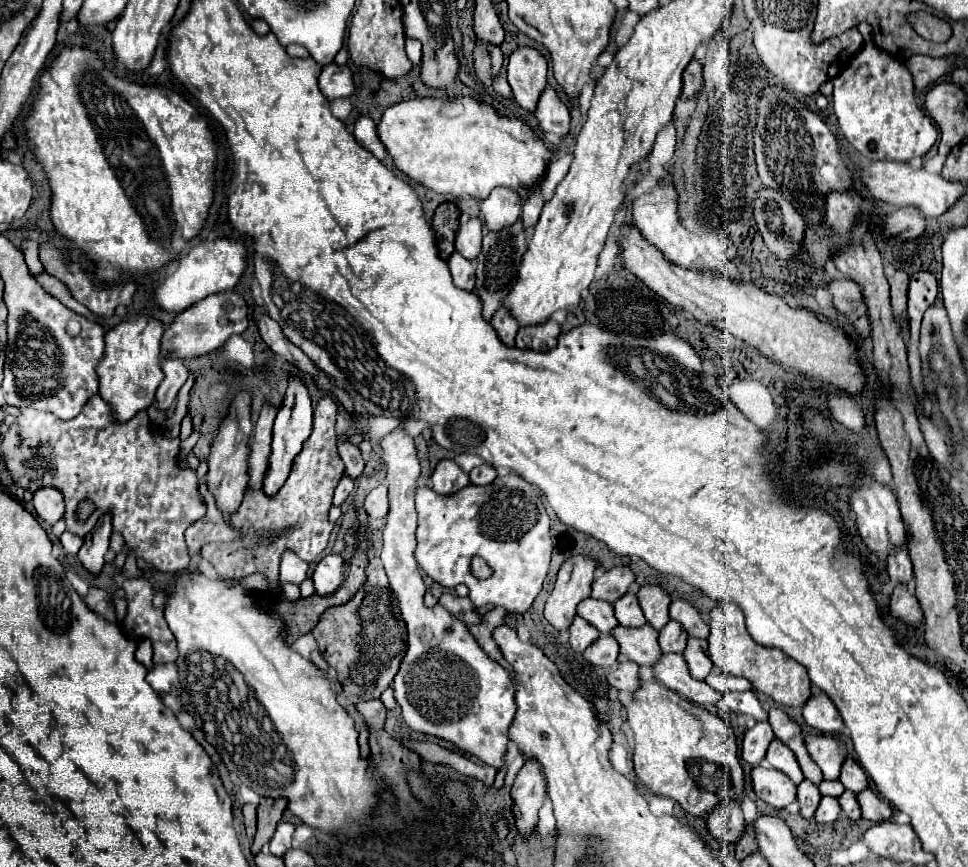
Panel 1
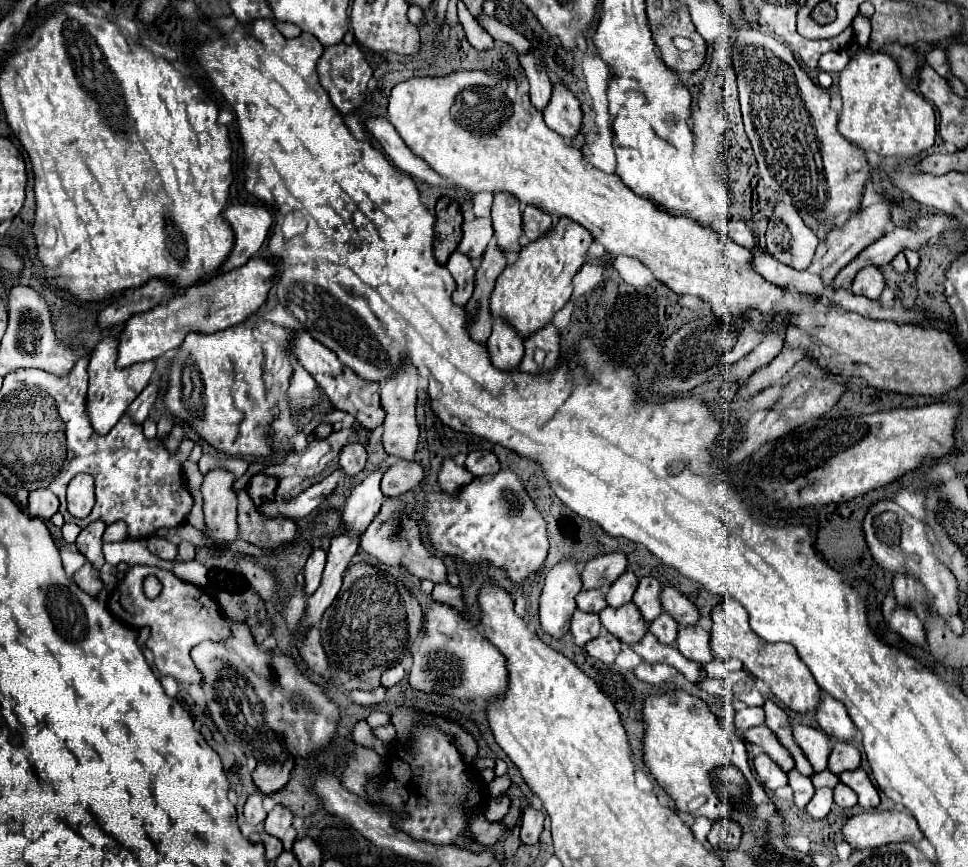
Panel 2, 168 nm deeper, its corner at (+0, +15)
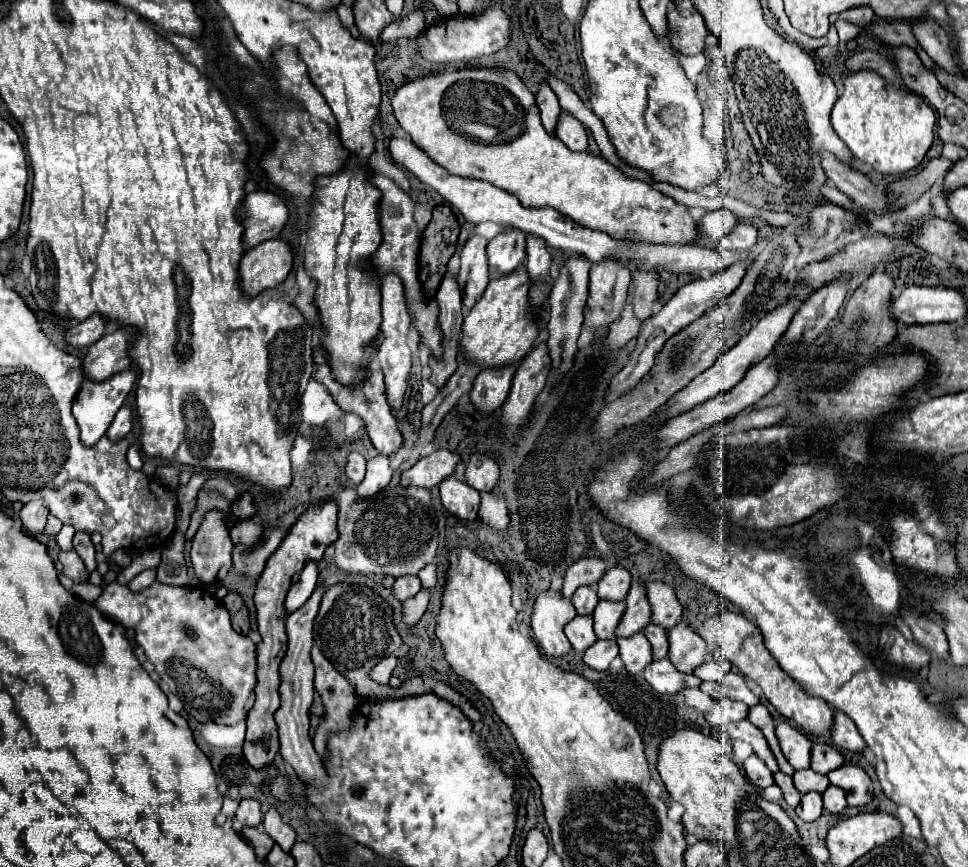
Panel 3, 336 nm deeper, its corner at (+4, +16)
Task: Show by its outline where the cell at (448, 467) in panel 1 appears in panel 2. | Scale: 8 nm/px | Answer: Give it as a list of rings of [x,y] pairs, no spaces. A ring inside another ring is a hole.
[[[446,459],[442,463],[442,469],[438,473],[438,483],[440,483],[440,489],[454,495],[458,493],[460,489],[464,489],[468,483],[472,483],[472,475],[464,469],[464,467],[458,467],[452,459]]]

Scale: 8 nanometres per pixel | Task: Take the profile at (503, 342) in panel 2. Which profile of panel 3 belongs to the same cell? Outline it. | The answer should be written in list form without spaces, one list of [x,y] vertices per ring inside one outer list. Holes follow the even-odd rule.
[[[500,366],[500,368],[484,368],[476,380],[474,388],[470,392],[470,400],[480,412],[494,412],[500,408],[510,392],[510,380],[516,372],[516,366]]]

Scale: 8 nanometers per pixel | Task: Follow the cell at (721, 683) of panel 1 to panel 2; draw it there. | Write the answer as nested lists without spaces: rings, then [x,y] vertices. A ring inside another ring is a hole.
[[[712,659],[708,665],[704,665],[704,671],[708,677],[716,677],[716,679],[722,679],[730,673],[730,669],[738,669],[736,661],[734,659],[728,659],[728,661],[718,661],[718,659]]]

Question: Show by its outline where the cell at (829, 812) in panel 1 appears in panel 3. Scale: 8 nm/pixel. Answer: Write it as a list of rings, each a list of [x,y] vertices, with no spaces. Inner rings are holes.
[[[808,792],[802,796],[802,802],[798,804],[796,808],[796,814],[806,820],[806,822],[812,822],[812,820],[818,820],[820,814],[822,814],[822,794],[818,792]]]

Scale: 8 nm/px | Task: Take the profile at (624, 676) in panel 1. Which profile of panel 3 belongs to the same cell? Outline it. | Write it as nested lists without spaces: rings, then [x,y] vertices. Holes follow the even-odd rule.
[[[668,658],[650,662],[644,668],[644,678],[658,694],[676,694],[684,688],[684,684],[686,686],[698,686],[700,684],[700,678],[696,678],[694,674],[678,672]]]

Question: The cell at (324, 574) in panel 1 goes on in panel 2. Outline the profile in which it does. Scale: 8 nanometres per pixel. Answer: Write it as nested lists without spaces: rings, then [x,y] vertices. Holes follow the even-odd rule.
[[[314,549],[312,555],[308,557],[306,565],[304,565],[304,577],[306,577],[306,583],[304,583],[304,595],[312,595],[318,585],[320,585],[320,577],[322,577],[322,571],[324,571],[324,563],[326,563],[326,553],[322,549]]]

